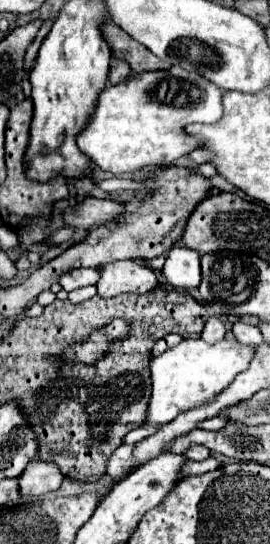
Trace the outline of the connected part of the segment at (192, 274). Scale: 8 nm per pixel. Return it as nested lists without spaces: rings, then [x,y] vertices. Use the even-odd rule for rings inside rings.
[[[181,245],[173,247],[165,259],[161,273],[173,289],[199,287],[199,281],[201,281],[199,253]]]

